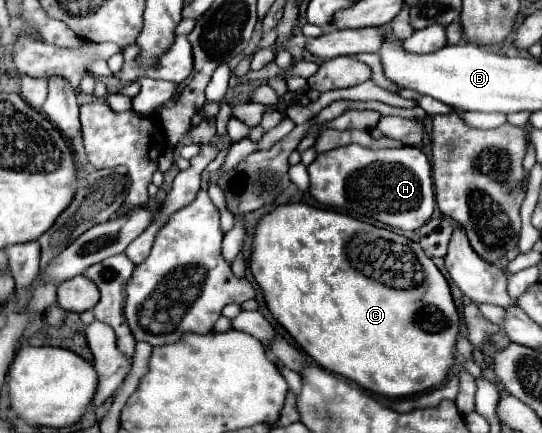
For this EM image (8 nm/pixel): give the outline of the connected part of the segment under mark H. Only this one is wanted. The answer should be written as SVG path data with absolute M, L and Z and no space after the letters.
M345 145L327 153L319 153L307 171L311 177L309 193L319 203L361 217L377 219L389 227L415 231L429 221L435 209L431 165L419 147L367 149L363 145Z

